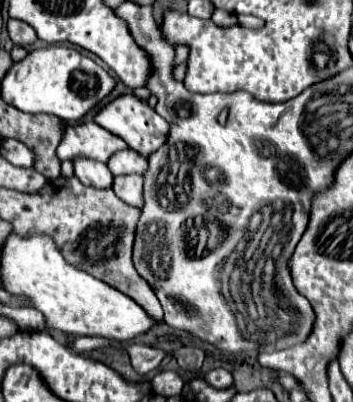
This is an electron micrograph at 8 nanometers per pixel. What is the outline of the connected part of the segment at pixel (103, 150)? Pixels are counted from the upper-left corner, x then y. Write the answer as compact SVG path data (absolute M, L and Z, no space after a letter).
M88 120L70 124L66 128L66 136L60 142L56 154L61 161L82 156L106 164L110 160L110 154L116 154L118 150L126 150L126 142L96 122Z

